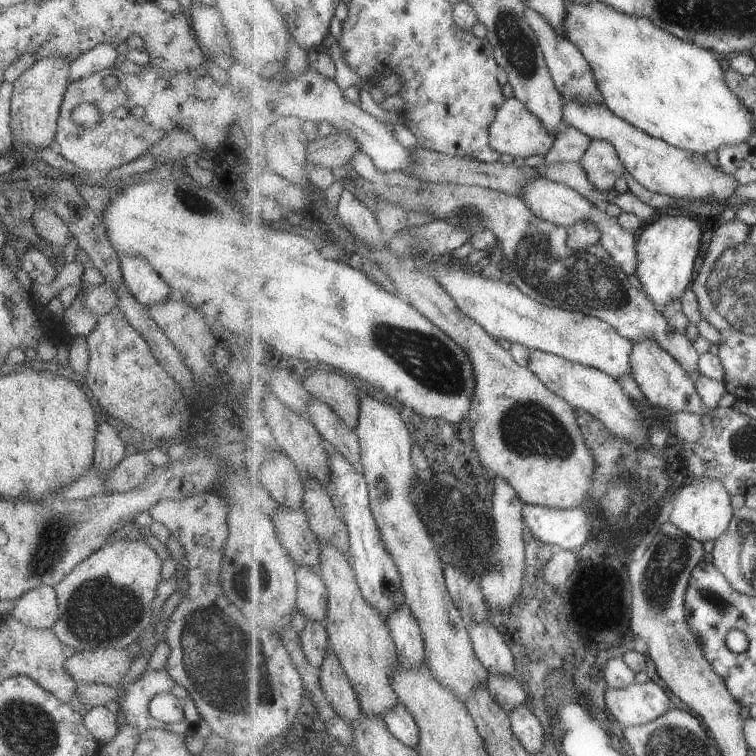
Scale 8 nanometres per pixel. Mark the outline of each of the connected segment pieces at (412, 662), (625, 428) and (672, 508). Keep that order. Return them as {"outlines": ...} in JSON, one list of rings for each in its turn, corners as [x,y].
{"outlines":[[[[409,605],[399,606],[399,610],[395,610],[386,621],[398,650],[399,662],[404,667],[418,667],[424,663],[425,637]]],[[[539,349],[529,352],[529,370],[535,372],[547,388],[565,397],[578,411],[585,410],[599,418],[606,428],[618,438],[629,440],[634,448],[647,448],[651,444],[651,430],[645,426],[645,419],[633,398],[623,390],[616,378],[598,368],[588,367],[566,358]]],[[[703,477],[689,479],[687,484],[675,493],[673,501],[666,509],[668,519],[699,543],[716,541],[725,534],[731,524],[735,509],[731,506],[731,494],[721,480]]]]}

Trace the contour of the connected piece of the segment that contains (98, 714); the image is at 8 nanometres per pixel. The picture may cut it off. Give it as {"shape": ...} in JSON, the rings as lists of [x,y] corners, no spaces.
{"shape":[[[95,706],[85,709],[82,722],[99,745],[104,745],[113,737],[120,735],[119,725],[116,723],[115,713],[111,713],[105,706]]]}

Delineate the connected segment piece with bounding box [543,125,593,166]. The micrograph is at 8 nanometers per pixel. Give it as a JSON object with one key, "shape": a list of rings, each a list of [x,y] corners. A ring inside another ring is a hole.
{"shape":[[[563,126],[554,138],[551,150],[544,154],[544,165],[581,161],[593,140],[577,128]]]}

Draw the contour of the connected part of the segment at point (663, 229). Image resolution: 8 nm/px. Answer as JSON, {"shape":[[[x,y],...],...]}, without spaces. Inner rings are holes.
{"shape":[[[661,212],[651,223],[643,225],[638,232],[637,278],[642,290],[660,309],[673,300],[681,299],[688,291],[687,286],[693,282],[695,275],[695,260],[699,254],[699,245],[703,230],[694,216],[680,212]]]}

